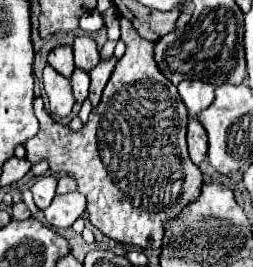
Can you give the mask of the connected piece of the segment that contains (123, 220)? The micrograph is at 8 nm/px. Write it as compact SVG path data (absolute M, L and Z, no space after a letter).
M120 18L120 30L122 40L126 42L126 54L118 60L112 78L102 92L102 100L96 108L92 108L88 122L82 126L82 130L72 132L70 126L54 122L42 106L42 98L36 98L34 114L40 122L40 130L24 144L28 152L26 158L32 164L44 158L50 162L50 170L64 174L70 172L78 182L78 192L86 196L90 224L96 226L102 234L140 248L160 248L164 222L176 218L176 214L180 214L180 210L188 202L192 202L196 194L200 194L200 186L204 180L202 172L198 170L198 166L192 164L186 150L186 106L178 96L176 86L160 74L152 58L152 42L140 38L126 18Z

